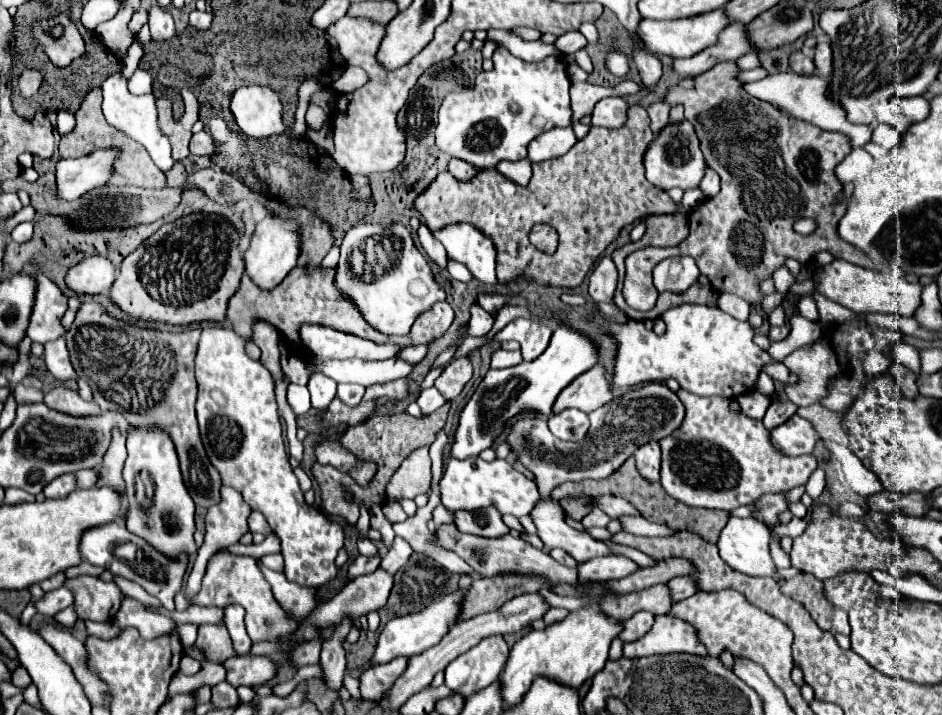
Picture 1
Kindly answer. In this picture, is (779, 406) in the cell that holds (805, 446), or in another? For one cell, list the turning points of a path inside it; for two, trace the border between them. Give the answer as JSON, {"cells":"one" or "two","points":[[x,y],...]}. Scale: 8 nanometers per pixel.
{"cells":"two","points":[[771,432],[775,430],[776,427],[779,427],[780,425],[787,423],[791,418],[793,418],[795,414],[797,414]]}

